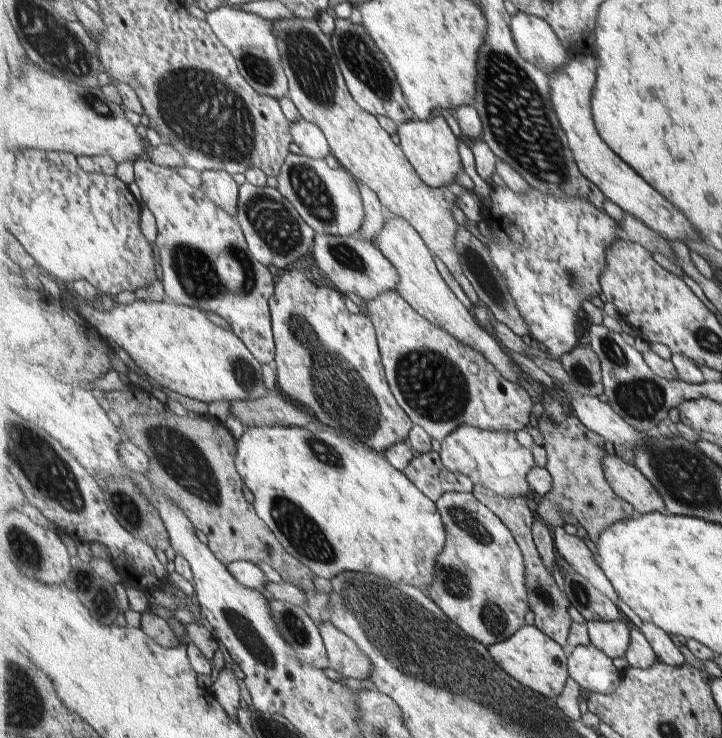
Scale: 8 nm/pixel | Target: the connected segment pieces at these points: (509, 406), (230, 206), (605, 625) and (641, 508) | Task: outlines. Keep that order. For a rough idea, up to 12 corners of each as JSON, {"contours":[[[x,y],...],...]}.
{"contours":[[[398,292],[366,301],[387,382],[441,442],[536,398]],[[227,171],[202,172],[202,190],[238,216],[240,186]],[[588,622],[591,642],[611,658],[631,646],[632,625]],[[611,450],[603,460],[609,484],[637,515],[669,513],[639,468]]]}

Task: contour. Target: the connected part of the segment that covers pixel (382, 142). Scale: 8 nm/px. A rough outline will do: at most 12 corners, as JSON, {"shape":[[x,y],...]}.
{"shape":[[317,19],[273,20],[289,97],[405,218],[473,306],[458,197],[429,186],[353,98]]}

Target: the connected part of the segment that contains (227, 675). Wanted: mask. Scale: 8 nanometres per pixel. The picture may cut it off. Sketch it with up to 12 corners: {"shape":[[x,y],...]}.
{"shape":[[227,654],[226,665],[209,688],[237,720],[241,672]]}

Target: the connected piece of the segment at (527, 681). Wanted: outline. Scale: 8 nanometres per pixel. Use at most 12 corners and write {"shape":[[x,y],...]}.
{"shape":[[536,624],[488,649],[527,688],[553,700],[568,656]]}

